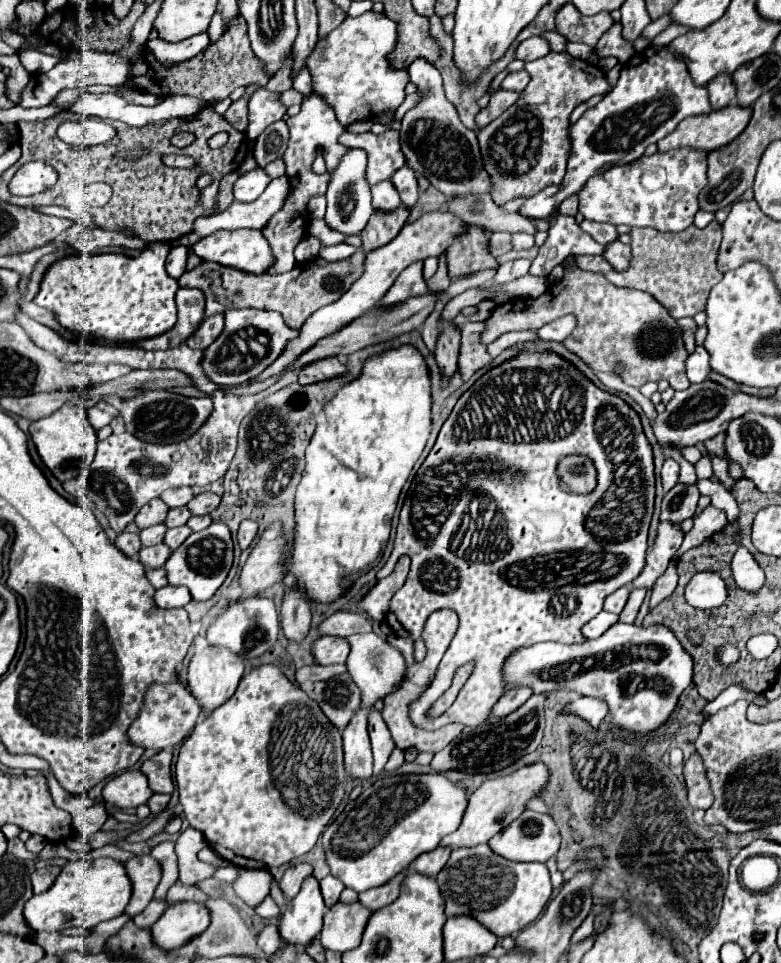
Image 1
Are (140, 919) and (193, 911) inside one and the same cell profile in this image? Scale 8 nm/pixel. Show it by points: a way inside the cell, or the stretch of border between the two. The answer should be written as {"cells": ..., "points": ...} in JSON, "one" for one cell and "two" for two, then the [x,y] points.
{"cells":"two","points":[[151,929],[155,925],[155,922],[157,922],[157,920],[161,918],[161,916],[165,913],[165,910],[167,910],[167,908],[170,905]]}

